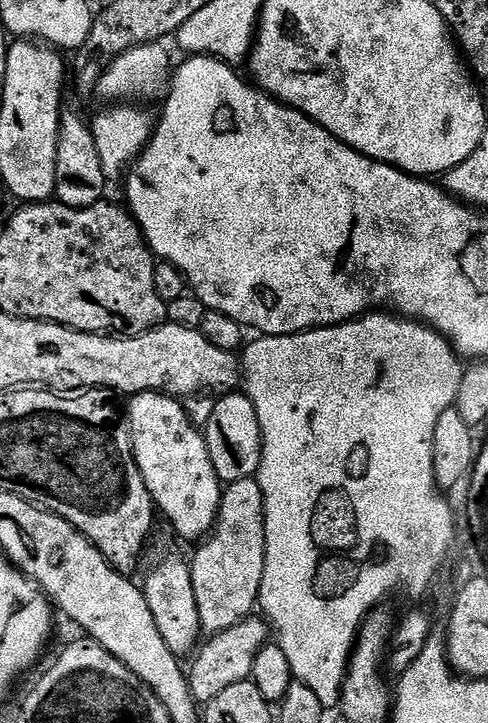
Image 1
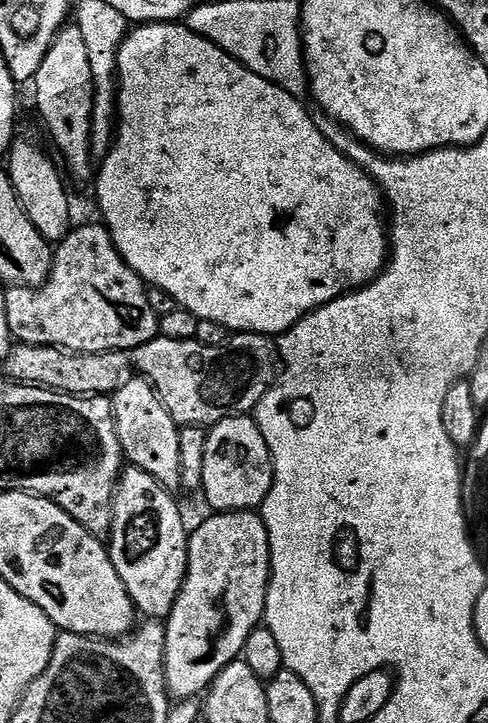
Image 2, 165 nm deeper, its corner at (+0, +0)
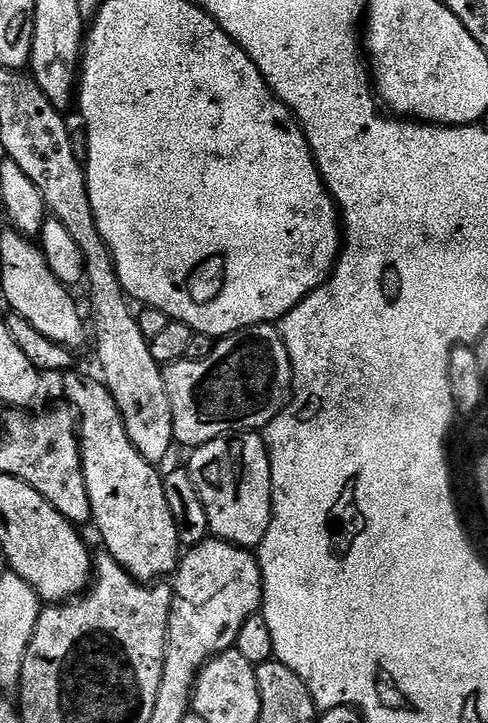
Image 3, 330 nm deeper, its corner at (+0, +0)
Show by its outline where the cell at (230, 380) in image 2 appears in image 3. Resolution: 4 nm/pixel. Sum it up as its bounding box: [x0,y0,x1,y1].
[163,323,292,450]

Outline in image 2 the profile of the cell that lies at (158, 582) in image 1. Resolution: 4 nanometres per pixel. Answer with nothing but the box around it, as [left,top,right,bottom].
[108,466,190,622]

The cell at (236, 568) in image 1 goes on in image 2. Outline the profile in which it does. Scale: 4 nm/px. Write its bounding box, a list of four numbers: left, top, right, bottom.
[164,511,271,700]

